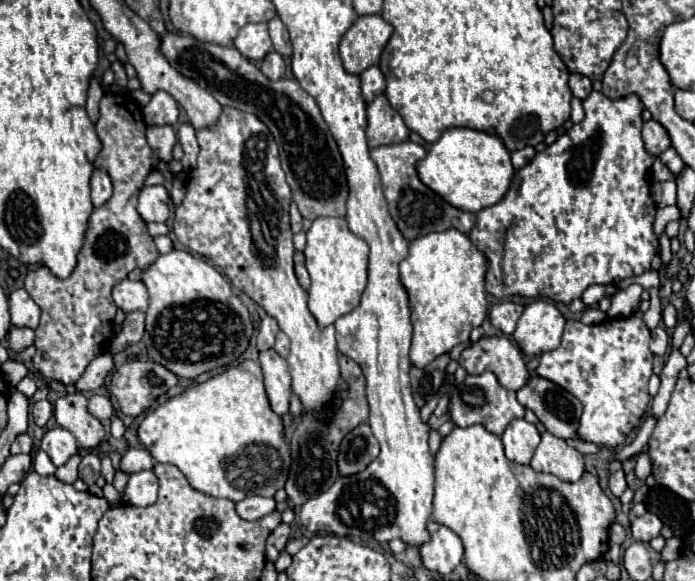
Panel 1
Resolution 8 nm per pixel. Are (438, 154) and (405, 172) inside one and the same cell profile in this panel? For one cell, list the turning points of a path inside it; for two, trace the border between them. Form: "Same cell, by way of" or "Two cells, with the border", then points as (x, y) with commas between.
Two cells, with the border (427, 146), (426, 156), (419, 160), (416, 165), (419, 180), (427, 188), (441, 196), (443, 200), (446, 200), (447, 204), (455, 208)

